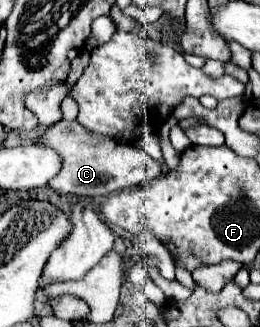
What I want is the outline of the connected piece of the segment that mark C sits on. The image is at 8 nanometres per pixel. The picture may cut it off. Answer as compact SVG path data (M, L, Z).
M59 121L47 131L39 133L33 143L45 143L53 147L61 155L61 171L49 181L49 187L61 191L65 195L79 195L79 197L101 197L125 187L135 187L153 181L161 175L161 165L137 145L123 145L113 139L101 139L89 135L77 121Z

